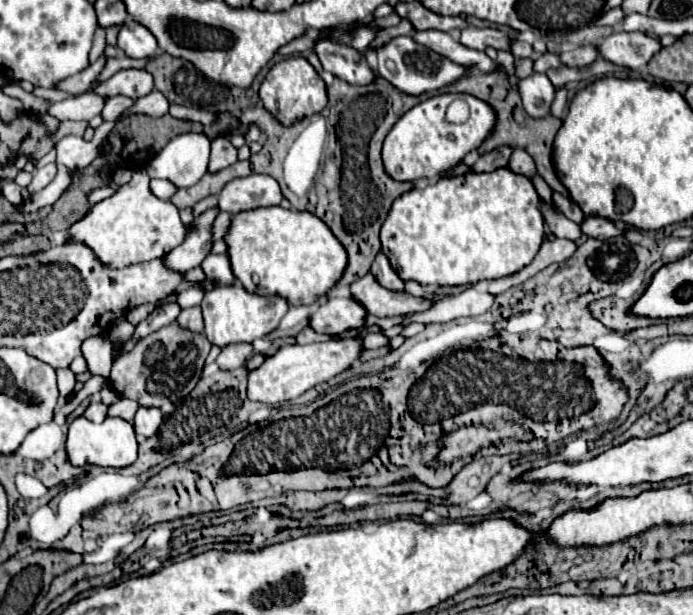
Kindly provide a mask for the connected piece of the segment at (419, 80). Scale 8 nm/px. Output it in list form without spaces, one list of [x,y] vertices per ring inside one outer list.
[[[413,37],[391,39],[387,45],[377,49],[377,59],[379,59],[377,73],[383,79],[387,79],[389,83],[393,83],[397,89],[401,89],[403,93],[409,93],[409,95],[421,95],[421,93],[427,93],[427,91],[435,91],[443,85],[449,85],[449,83],[457,81],[465,73],[469,73],[467,67],[451,63],[443,55],[437,55],[435,51],[427,49],[425,45],[415,43]]]

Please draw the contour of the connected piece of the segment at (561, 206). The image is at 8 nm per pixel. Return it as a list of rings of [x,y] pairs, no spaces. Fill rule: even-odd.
[[[553,191],[553,205],[555,205],[555,209],[559,209],[567,219],[571,219],[571,221],[575,221],[575,223],[581,223],[583,211],[581,211],[571,199],[567,199],[567,197],[563,197],[561,193]]]

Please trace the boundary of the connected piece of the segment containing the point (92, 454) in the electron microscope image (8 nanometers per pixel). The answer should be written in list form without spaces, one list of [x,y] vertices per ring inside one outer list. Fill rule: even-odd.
[[[77,417],[69,425],[67,435],[67,457],[71,465],[83,467],[83,465],[99,465],[99,467],[129,467],[137,461],[137,441],[133,427],[119,419],[119,417],[107,417],[103,423],[91,423],[85,417]]]

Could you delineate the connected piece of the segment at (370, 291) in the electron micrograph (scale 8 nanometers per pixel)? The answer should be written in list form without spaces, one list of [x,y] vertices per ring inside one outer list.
[[[367,273],[363,279],[351,285],[353,299],[357,299],[371,315],[377,317],[399,317],[399,315],[413,315],[427,311],[433,301],[425,297],[413,297],[405,291],[389,291]]]

